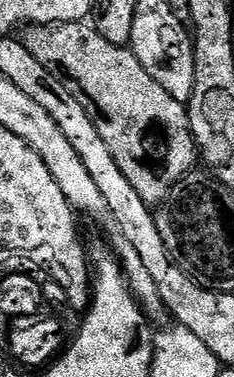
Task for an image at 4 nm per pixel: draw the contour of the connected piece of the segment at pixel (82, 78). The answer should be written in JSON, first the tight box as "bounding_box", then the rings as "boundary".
{"bounding_box":[23,21,198,207],"boundary":[[[71,21],[65,25],[32,25],[23,33],[26,51],[86,107],[86,115],[98,127],[98,135],[110,147],[110,155],[122,167],[130,187],[142,195],[149,207],[159,207],[172,188],[198,165],[198,150],[185,102],[174,99],[138,63],[131,48],[106,43],[91,24]]]}

